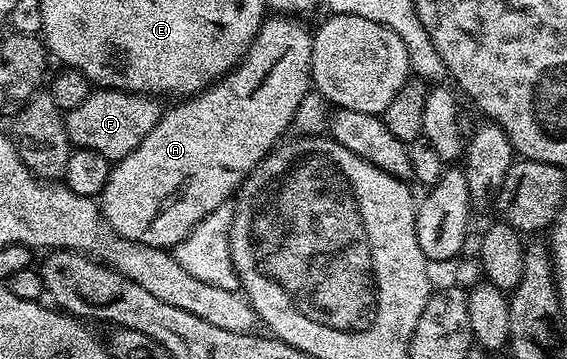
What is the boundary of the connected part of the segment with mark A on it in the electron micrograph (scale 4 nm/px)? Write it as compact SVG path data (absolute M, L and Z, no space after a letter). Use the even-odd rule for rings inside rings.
M295 16L264 17L263 26L247 48L247 55L230 74L199 94L180 101L183 102L180 106L164 109L153 132L149 132L129 156L112 165L101 195L101 209L104 222L114 233L142 246L174 248L188 238L205 216L221 208L221 204L232 201L244 180L284 137L282 134L292 129L297 108L312 89L313 34L299 22L302 21Z

